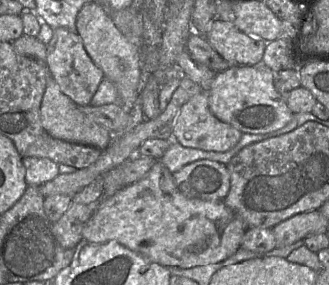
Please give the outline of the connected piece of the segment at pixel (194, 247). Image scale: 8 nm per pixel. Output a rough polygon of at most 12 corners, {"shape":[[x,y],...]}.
{"shape":[[156,160],[100,205],[82,243],[116,241],[162,266],[218,263],[243,221],[183,195]]}

